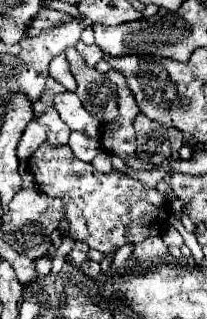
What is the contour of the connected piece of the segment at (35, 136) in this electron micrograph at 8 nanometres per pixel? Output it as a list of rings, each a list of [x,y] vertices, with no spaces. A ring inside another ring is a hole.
[[[32,120],[28,124],[28,130],[24,130],[24,134],[22,134],[20,142],[18,142],[18,148],[16,148],[18,160],[26,162],[34,154],[34,150],[46,140],[46,134],[48,134],[48,128],[46,126],[40,126],[38,122]]]

